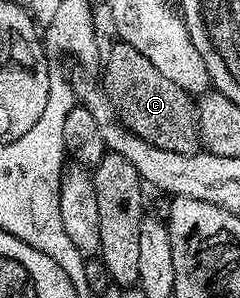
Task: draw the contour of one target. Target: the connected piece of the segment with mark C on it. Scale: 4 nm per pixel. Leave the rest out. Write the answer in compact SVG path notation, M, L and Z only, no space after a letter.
M118 40L117 45L109 49L109 58L105 61L105 81L103 88L111 99L111 103L117 108L117 115L121 122L129 128L131 133L139 135L147 143L151 143L156 149L166 149L176 153L195 153L199 149L199 134L197 131L197 110L195 101L190 94L185 92L179 83L171 83L147 55L139 55L135 47L131 47L127 42Z

